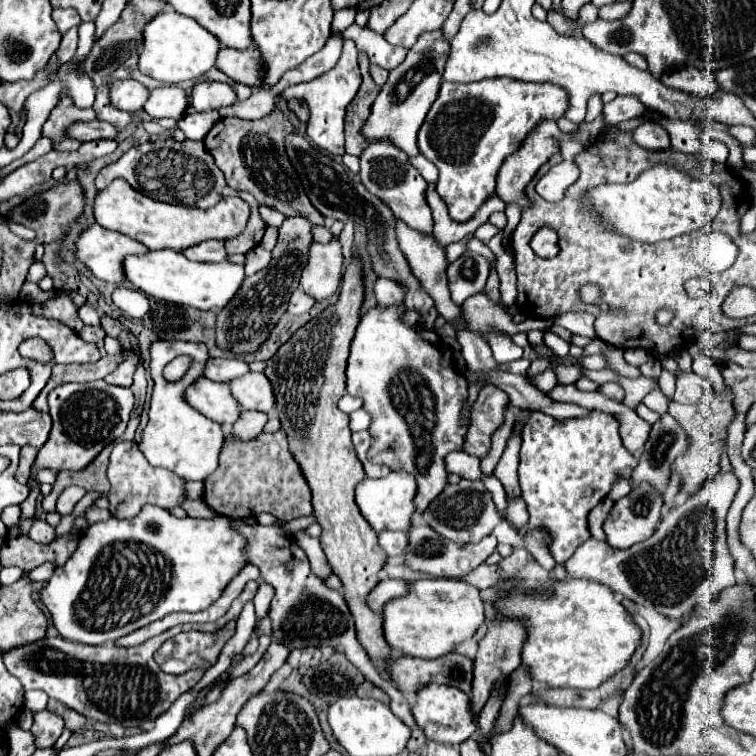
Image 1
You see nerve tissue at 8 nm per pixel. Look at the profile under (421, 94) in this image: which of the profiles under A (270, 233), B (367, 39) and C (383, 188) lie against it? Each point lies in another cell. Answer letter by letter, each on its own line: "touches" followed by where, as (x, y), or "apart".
A: apart
B: touches (401, 62)
C: touches (392, 145)

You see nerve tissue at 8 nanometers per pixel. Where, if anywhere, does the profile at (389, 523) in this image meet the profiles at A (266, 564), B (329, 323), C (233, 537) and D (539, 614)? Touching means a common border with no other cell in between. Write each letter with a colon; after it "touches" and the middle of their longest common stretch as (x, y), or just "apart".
A: apart
B: touches (360, 511)
C: apart
D: apart

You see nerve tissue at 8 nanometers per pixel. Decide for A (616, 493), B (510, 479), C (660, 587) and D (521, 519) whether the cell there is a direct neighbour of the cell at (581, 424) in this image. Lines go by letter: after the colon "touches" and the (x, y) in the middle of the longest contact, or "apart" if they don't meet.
A: touches (615, 482)
B: touches (518, 465)
C: touches (575, 549)
D: touches (527, 511)

